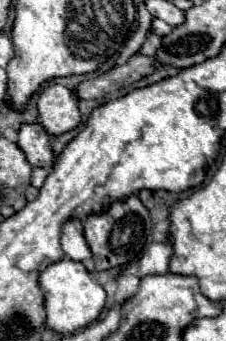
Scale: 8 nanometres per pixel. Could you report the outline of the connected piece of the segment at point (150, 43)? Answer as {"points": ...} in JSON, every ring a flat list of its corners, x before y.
{"points":[[148,33,147,35,148,37,146,37,137,54,154,56,156,51,160,48,160,45,162,45,162,37,153,33]]}

